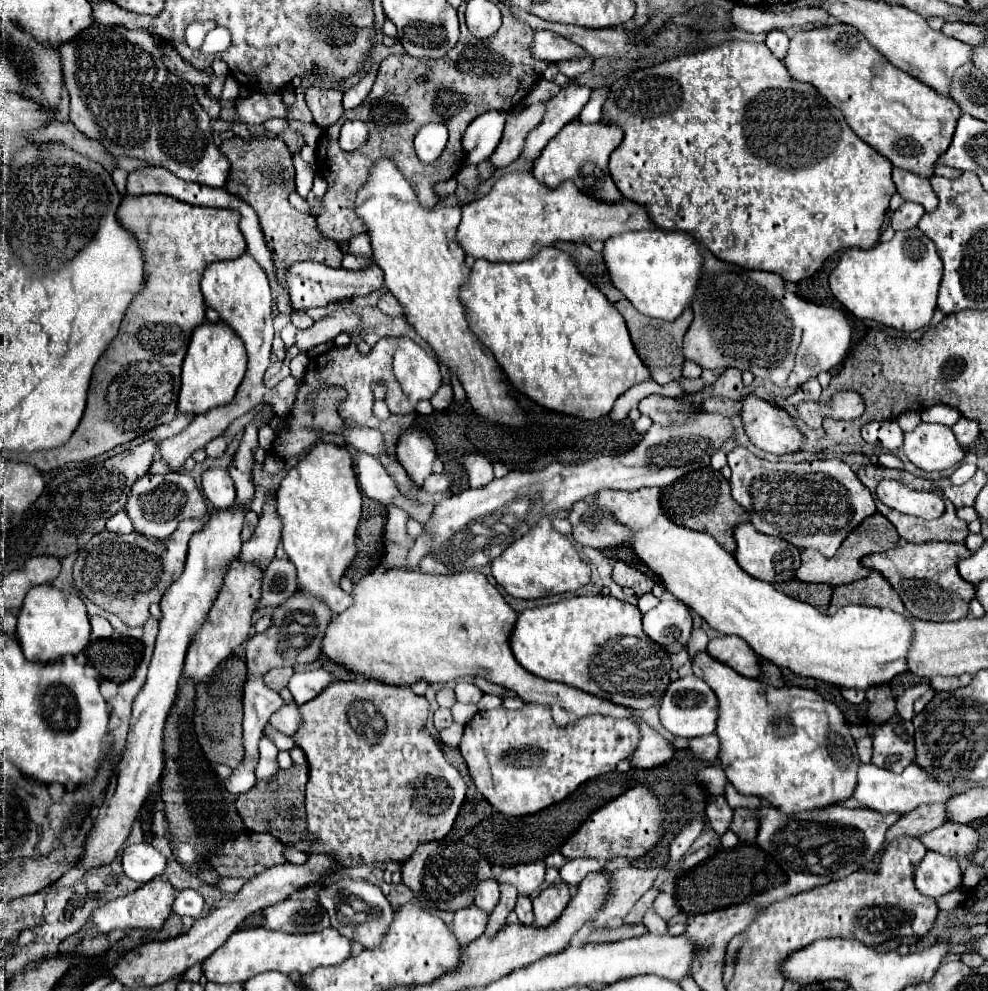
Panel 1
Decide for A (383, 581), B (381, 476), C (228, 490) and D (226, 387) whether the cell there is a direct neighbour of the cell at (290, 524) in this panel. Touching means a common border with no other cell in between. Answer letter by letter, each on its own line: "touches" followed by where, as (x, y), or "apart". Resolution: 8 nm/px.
A: touches (347, 607)
B: touches (356, 476)
C: apart
D: apart

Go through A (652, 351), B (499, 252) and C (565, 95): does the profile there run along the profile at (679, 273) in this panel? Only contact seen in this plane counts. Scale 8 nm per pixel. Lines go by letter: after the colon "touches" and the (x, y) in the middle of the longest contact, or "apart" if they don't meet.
A: touches (653, 317)
B: touches (629, 230)
C: apart

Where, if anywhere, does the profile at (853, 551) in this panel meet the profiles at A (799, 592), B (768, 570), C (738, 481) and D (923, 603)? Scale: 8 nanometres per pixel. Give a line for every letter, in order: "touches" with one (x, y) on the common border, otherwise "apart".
A: touches (815, 582)
B: touches (799, 565)
C: touches (842, 542)
D: touches (874, 553)

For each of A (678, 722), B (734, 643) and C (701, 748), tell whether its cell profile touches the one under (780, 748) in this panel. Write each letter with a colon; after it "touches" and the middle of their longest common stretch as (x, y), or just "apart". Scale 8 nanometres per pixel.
A: touches (714, 693)
B: touches (730, 666)
C: touches (719, 744)

